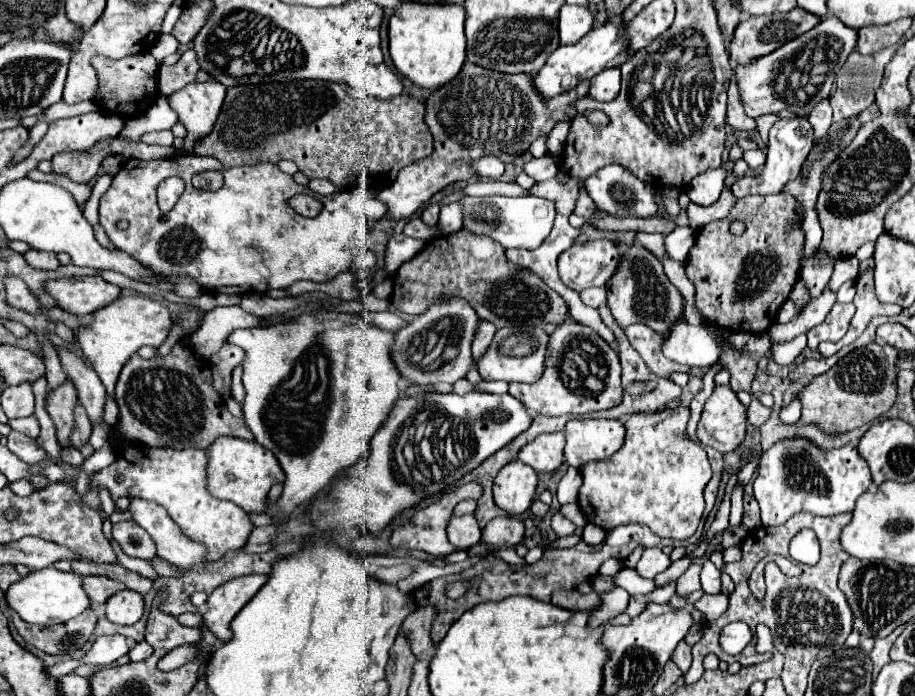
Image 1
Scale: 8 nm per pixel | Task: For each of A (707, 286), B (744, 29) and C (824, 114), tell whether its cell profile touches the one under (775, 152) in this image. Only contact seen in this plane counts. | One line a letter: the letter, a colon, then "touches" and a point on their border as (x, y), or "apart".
A: touches (759, 194)
B: apart
C: touches (812, 130)

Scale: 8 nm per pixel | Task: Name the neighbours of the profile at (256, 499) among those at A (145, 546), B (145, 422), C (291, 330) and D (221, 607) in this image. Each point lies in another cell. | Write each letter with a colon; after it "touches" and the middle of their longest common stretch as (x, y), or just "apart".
A: apart
B: touches (229, 436)
C: touches (274, 456)
D: apart

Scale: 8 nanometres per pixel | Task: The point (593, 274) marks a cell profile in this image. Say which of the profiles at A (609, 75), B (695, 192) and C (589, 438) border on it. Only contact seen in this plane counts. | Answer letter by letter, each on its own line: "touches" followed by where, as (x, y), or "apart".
A: apart
B: apart
C: apart

